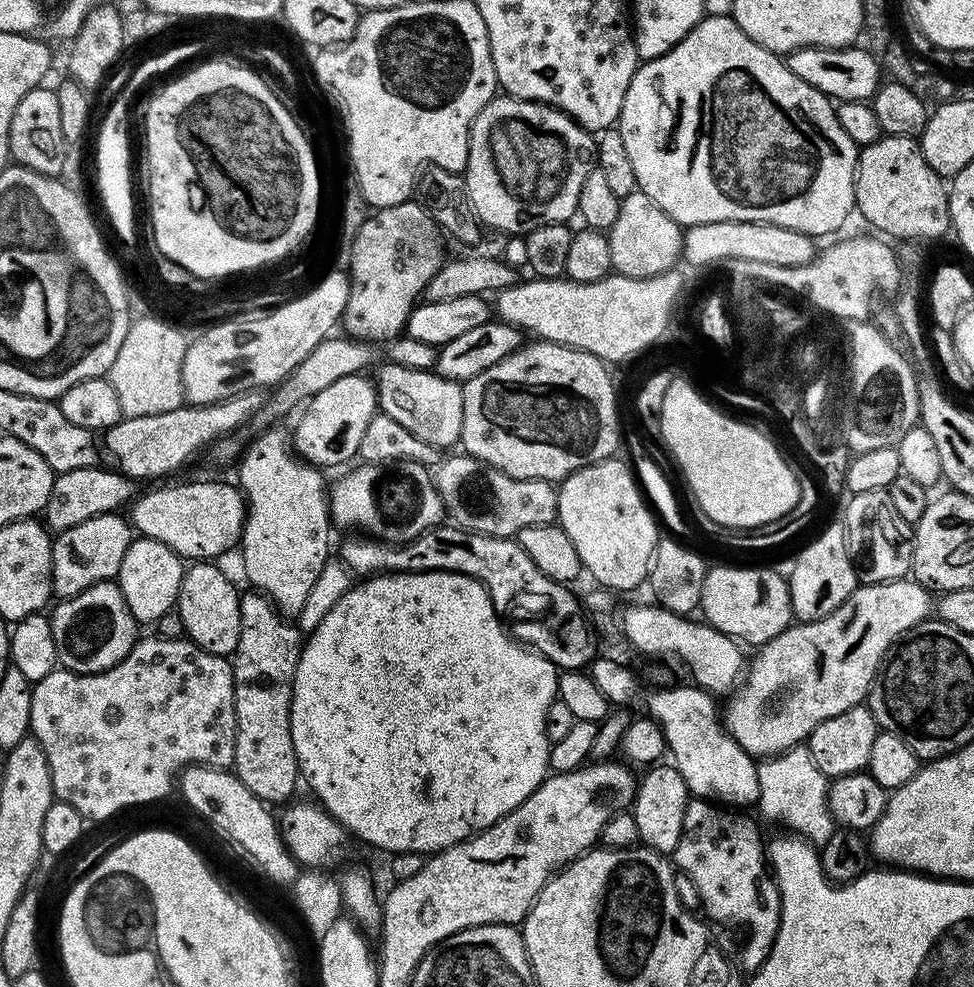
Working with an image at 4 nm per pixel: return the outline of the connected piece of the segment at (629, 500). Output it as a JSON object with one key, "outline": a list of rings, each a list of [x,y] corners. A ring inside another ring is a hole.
{"outline":[[[609,458],[597,464],[588,464],[584,468],[579,468],[577,472],[565,476],[558,488],[556,511],[560,527],[566,530],[566,534],[570,534],[570,542],[574,542],[574,550],[578,550],[583,571],[587,575],[589,572],[599,587],[613,589],[620,594],[638,587],[643,580],[645,583],[649,579],[652,555],[656,553],[658,539],[657,517],[646,503],[633,469],[625,464],[620,458]]]}

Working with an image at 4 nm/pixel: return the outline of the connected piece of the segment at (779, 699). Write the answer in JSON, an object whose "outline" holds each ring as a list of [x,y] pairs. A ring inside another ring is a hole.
{"outline":[[[905,578],[885,584],[860,584],[852,591],[850,598],[846,598],[846,602],[842,602],[842,606],[838,606],[838,610],[829,616],[793,623],[782,634],[759,645],[757,652],[760,653],[753,660],[751,657],[742,683],[727,697],[728,705],[723,705],[725,731],[742,750],[755,758],[775,757],[789,748],[803,745],[818,722],[826,722],[826,718],[834,718],[834,714],[850,710],[865,699],[864,695],[869,695],[888,648],[906,630],[929,619],[933,608],[933,593],[915,580]]]}

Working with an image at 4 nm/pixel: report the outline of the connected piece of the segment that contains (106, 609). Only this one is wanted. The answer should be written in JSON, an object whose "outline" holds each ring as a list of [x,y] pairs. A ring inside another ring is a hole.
{"outline":[[[119,583],[95,584],[82,594],[61,599],[59,603],[50,612],[59,667],[78,674],[98,674],[118,666],[118,662],[130,654],[138,639],[138,621],[130,614],[130,606],[126,606]]]}

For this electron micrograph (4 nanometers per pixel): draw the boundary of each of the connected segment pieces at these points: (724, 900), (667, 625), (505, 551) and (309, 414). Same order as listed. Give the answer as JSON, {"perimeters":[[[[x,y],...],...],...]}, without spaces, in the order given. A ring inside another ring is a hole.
{"perimeters":[[[[689,799],[682,838],[674,853],[674,864],[681,873],[688,872],[705,910],[708,911],[709,921],[712,919],[720,924],[745,924],[748,927],[748,937],[745,938],[744,949],[740,952],[740,964],[748,968],[747,970],[755,970],[764,964],[764,959],[770,954],[772,943],[778,934],[780,891],[766,863],[765,837],[760,837],[759,826],[747,814],[747,811],[733,810],[704,799]]],[[[649,604],[623,609],[623,635],[632,648],[648,656],[677,656],[688,667],[696,686],[713,694],[731,693],[737,687],[746,664],[746,656],[744,660],[740,653],[741,645],[707,622],[695,624],[688,616],[677,616],[675,612]]],[[[464,526],[461,528],[444,527],[431,528],[429,532],[422,533],[417,540],[411,540],[409,544],[399,546],[377,542],[372,538],[348,540],[341,546],[338,556],[342,563],[348,567],[348,571],[360,578],[390,572],[461,572],[474,578],[487,590],[490,603],[496,607],[497,617],[509,616],[508,620],[512,622],[521,619],[527,608],[541,608],[542,610],[544,604],[548,604],[548,608],[552,608],[552,612],[560,612],[561,616],[578,612],[576,596],[571,592],[573,589],[546,578],[546,574],[542,574],[542,570],[538,570],[538,566],[534,566],[533,560],[527,556],[526,550],[522,550],[522,546],[515,538],[499,534],[487,536],[484,532],[474,532]]],[[[357,374],[338,378],[338,382],[330,382],[322,394],[307,401],[306,407],[299,413],[301,416],[296,424],[296,436],[294,432],[294,452],[301,461],[321,470],[329,470],[359,453],[362,438],[366,438],[366,426],[370,426],[372,419],[378,415],[376,386],[366,377]]]]}

